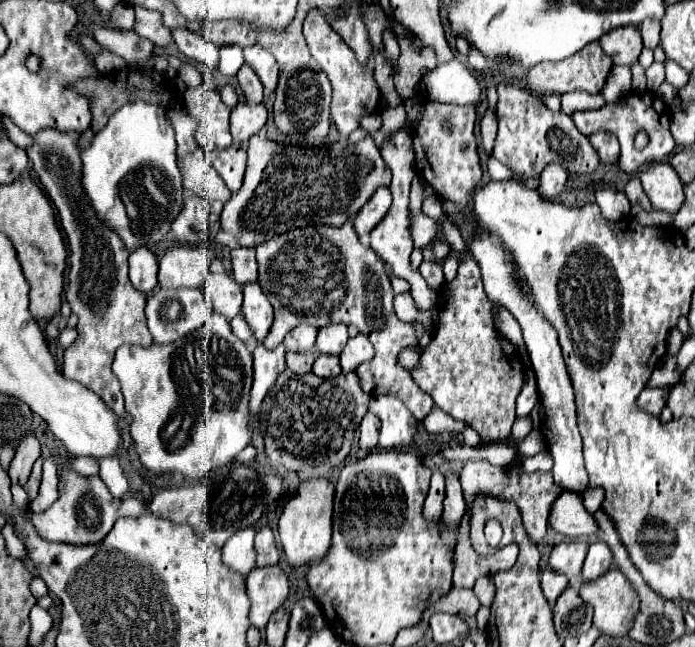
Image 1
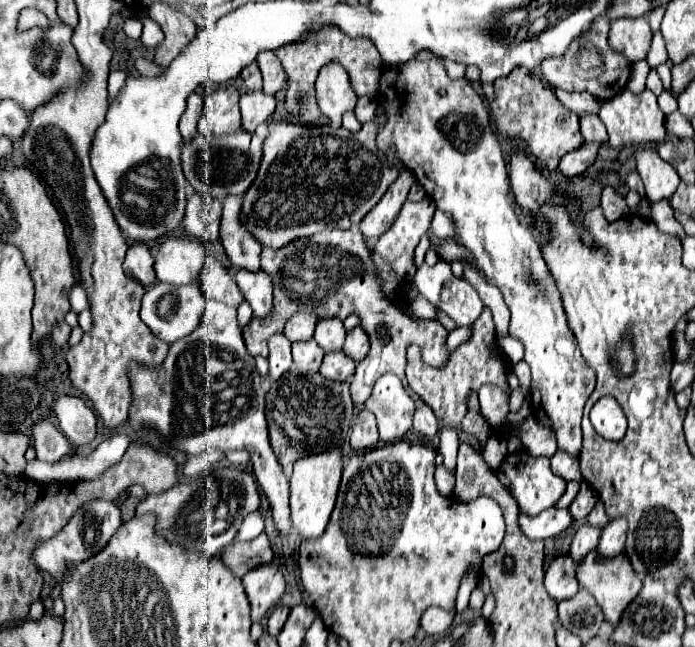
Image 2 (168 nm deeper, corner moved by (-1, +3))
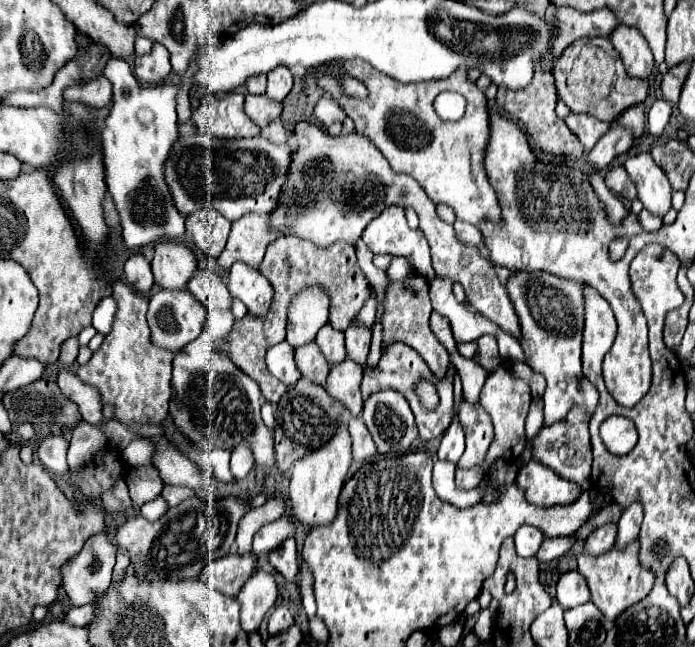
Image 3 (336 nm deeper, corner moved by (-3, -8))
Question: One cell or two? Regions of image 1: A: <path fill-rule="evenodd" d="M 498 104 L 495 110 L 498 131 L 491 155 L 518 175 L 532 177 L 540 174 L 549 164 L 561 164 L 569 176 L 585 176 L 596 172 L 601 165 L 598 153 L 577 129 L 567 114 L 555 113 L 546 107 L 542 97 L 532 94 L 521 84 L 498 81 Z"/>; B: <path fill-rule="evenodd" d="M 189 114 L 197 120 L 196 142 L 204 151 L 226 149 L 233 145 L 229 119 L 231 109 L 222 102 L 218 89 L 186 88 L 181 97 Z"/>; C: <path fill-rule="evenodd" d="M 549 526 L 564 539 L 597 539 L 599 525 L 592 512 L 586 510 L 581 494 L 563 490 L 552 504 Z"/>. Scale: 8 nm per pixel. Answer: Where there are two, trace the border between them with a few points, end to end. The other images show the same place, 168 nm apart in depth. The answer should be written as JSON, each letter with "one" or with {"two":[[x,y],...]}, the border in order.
{"A":"one","B":"one","C":"one"}

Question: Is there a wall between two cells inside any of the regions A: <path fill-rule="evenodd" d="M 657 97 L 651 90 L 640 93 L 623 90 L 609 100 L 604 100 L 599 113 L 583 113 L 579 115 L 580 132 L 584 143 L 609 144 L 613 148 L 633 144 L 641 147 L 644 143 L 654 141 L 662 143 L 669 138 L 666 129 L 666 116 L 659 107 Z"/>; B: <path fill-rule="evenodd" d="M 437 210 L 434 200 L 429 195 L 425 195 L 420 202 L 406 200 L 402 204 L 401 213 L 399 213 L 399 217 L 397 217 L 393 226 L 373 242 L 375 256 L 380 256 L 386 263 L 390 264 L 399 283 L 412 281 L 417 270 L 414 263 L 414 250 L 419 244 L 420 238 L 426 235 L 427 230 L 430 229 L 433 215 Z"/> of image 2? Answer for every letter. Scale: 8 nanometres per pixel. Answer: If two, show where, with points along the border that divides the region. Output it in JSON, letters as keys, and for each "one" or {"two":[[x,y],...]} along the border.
{"A":{"two":[[598,113],[597,115],[608,136],[607,143]]},"B":"one"}

